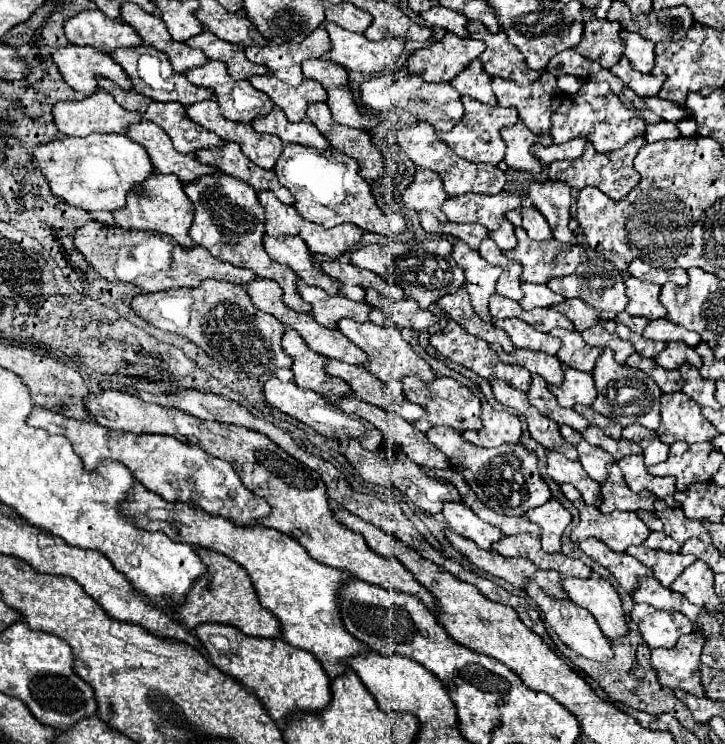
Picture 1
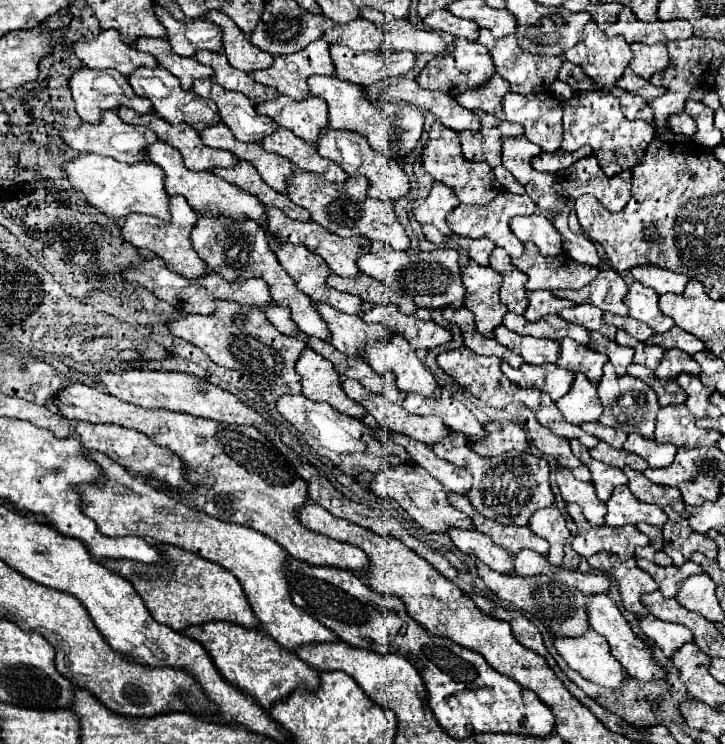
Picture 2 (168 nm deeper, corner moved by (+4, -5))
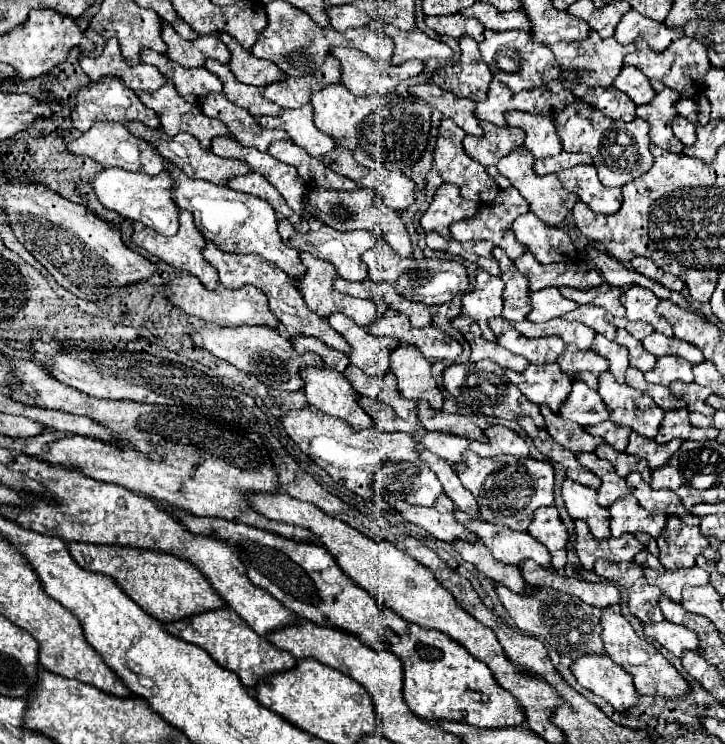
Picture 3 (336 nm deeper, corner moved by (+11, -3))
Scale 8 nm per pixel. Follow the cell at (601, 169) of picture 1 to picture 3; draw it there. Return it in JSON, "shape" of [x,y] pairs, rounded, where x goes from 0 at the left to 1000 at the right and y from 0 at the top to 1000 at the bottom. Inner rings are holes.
{"shape":[[[794,223],[770,234],[778,253],[792,258],[822,288],[847,288],[858,277],[855,253],[833,253],[819,223]]]}

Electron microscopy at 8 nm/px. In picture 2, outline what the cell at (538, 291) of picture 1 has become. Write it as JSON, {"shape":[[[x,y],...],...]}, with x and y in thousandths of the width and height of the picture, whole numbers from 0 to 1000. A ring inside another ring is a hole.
{"shape":[[[749,390],[727,392],[727,403],[730,403],[730,411],[721,425],[727,425],[732,433],[741,433],[743,427],[749,427],[754,422],[771,422],[771,417],[777,417],[777,414],[793,411],[788,403],[774,403],[774,401],[763,398],[760,392],[749,392]]]}

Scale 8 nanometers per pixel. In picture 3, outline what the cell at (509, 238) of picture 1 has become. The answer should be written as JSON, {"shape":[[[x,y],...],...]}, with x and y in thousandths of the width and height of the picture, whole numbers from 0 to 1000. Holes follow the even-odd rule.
{"shape":[[[701,250],[698,255],[690,255],[690,261],[679,272],[668,274],[668,285],[662,285],[662,290],[657,290],[657,296],[629,298],[629,301],[623,301],[621,312],[623,312],[623,317],[632,325],[643,325],[643,323],[676,323],[684,331],[690,331],[703,344],[703,349],[714,349],[726,339],[726,333],[712,323],[712,317],[706,312],[706,298],[714,290],[726,288],[726,285],[728,285],[728,272],[717,263],[717,258],[709,250]]]}

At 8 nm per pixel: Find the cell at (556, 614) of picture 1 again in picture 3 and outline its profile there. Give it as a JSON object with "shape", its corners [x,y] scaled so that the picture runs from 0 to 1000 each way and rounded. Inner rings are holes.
{"shape":[[[839,879],[803,882],[789,892],[789,903],[800,922],[830,935],[852,957],[863,957],[880,946],[880,930],[872,909],[861,903]]]}

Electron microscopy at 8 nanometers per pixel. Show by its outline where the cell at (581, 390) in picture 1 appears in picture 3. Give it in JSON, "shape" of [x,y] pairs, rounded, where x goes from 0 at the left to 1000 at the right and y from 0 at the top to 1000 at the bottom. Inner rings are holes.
{"shape":[[[792,516],[783,538],[772,548],[772,562],[789,565],[800,573],[817,573],[839,565],[839,548],[833,548],[822,524],[808,516]]]}

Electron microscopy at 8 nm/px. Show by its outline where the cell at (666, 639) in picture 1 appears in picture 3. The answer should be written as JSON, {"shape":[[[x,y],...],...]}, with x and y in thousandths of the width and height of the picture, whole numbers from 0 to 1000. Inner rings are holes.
{"shape":[[[921,833],[908,836],[908,839],[891,839],[888,849],[891,849],[891,858],[905,860],[913,871],[919,871],[924,879],[930,879],[935,884],[946,874],[960,876],[966,868],[960,849],[954,849],[946,841],[932,841],[930,836],[921,836]]]}

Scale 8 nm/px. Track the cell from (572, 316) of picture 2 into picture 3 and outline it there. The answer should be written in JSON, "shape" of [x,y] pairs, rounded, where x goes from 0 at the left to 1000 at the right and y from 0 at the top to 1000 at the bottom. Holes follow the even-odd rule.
{"shape":[[[819,409],[797,411],[794,417],[783,419],[778,427],[781,427],[781,430],[803,433],[803,435],[808,435],[811,441],[817,441],[819,446],[833,449],[839,457],[847,457],[847,454],[850,454],[850,438],[844,438],[844,435],[836,430],[836,417],[828,414],[828,411],[819,411]]]}

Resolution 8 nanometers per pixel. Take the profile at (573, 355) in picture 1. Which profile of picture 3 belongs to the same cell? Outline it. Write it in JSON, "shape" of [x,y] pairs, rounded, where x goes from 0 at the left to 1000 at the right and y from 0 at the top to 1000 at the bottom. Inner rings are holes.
{"shape":[[[781,465],[778,473],[772,476],[770,492],[775,495],[775,500],[781,500],[786,505],[786,511],[808,513],[817,524],[822,524],[825,505],[839,497],[839,484],[833,484],[828,476],[822,476],[817,470],[806,473],[800,468]]]}

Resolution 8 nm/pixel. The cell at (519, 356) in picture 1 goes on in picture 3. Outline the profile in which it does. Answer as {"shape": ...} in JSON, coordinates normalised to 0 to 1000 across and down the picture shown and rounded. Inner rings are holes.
{"shape":[[[748,489],[748,492],[728,492],[726,500],[714,503],[709,497],[698,497],[698,505],[714,524],[742,546],[756,546],[764,556],[770,556],[775,540],[783,535],[789,511],[772,500],[770,489]]]}

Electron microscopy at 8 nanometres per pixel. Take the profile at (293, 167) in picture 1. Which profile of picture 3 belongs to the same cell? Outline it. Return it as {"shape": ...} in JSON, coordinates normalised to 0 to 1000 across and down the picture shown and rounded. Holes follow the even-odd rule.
{"shape":[[[428,253],[422,258],[425,280],[433,285],[450,304],[458,304],[463,309],[510,309],[519,315],[527,315],[541,336],[549,344],[568,344],[568,331],[566,331],[566,315],[560,304],[552,296],[552,288],[541,280],[535,280],[524,263],[519,263],[516,255],[510,253],[497,253],[491,258],[463,258],[463,255],[447,255],[447,253]]]}

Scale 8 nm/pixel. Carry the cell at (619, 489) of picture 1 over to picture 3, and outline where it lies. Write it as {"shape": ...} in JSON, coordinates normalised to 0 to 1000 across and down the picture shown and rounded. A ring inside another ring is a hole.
{"shape":[[[861,667],[861,672],[850,672],[841,683],[841,712],[847,723],[855,723],[863,715],[891,715],[899,723],[908,723],[919,710],[919,699],[919,688],[894,688],[877,677],[874,667]]]}

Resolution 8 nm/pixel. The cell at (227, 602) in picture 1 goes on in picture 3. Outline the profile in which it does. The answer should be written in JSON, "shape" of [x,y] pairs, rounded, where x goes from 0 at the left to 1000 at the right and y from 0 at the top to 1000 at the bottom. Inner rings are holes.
{"shape":[[[97,728],[94,742],[110,763],[152,774],[171,798],[177,798],[199,823],[221,836],[240,836],[276,825],[281,820],[312,815],[309,806],[292,793],[290,782],[262,755],[248,753],[237,745],[177,734],[132,734],[116,728]]]}

